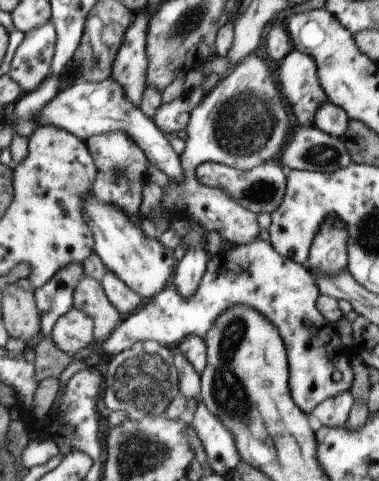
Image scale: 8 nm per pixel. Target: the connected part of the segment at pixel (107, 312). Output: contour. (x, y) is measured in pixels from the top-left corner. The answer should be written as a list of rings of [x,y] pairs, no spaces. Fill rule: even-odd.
[[[85,274],[79,278],[73,290],[73,308],[83,310],[89,318],[93,318],[93,324],[95,324],[93,336],[99,340],[99,344],[105,342],[121,322],[119,310],[107,300],[105,290],[101,288],[101,282]]]

